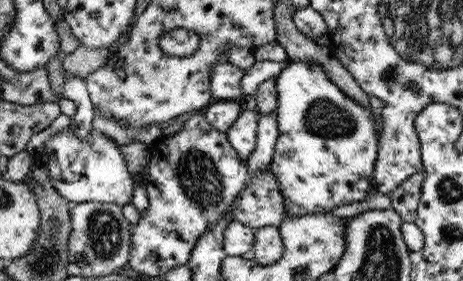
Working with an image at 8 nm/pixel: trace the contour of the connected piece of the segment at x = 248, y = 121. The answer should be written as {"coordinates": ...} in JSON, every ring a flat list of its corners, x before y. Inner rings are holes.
{"coordinates":[[249,110,243,111,233,127,227,130,228,142,241,160,247,160,252,156,256,146,257,130,258,115]]}

